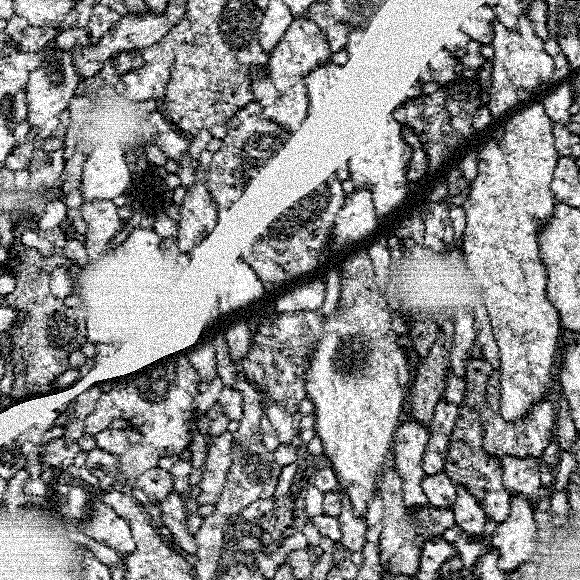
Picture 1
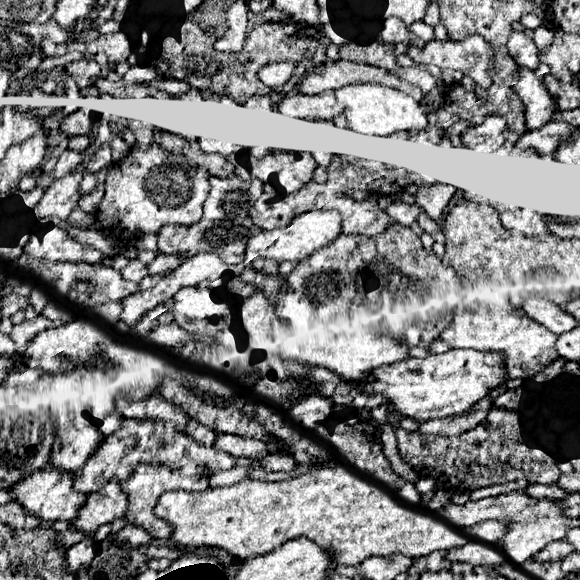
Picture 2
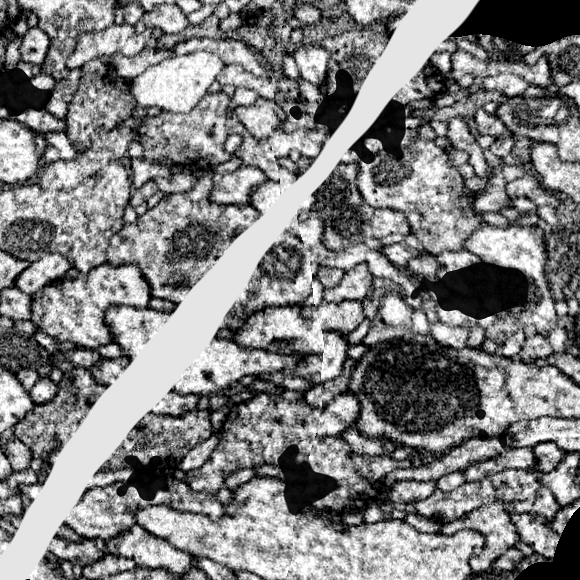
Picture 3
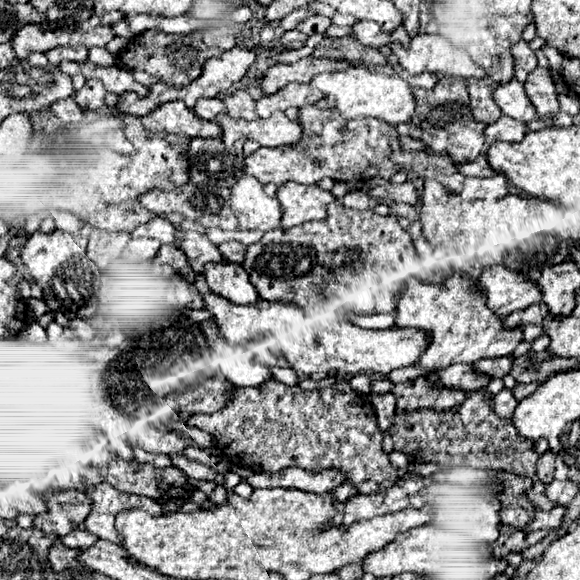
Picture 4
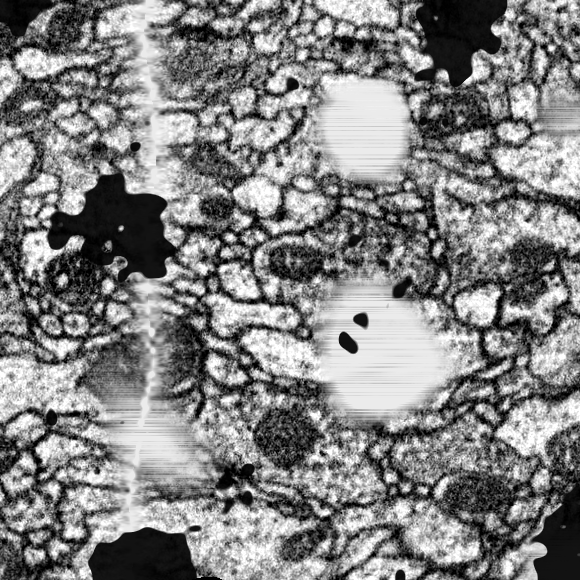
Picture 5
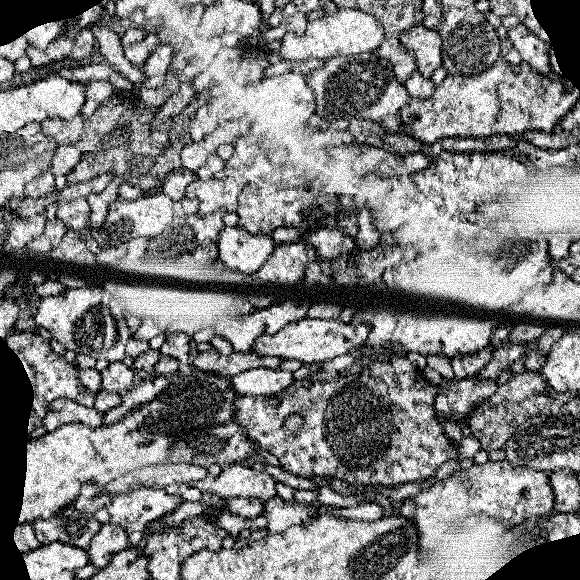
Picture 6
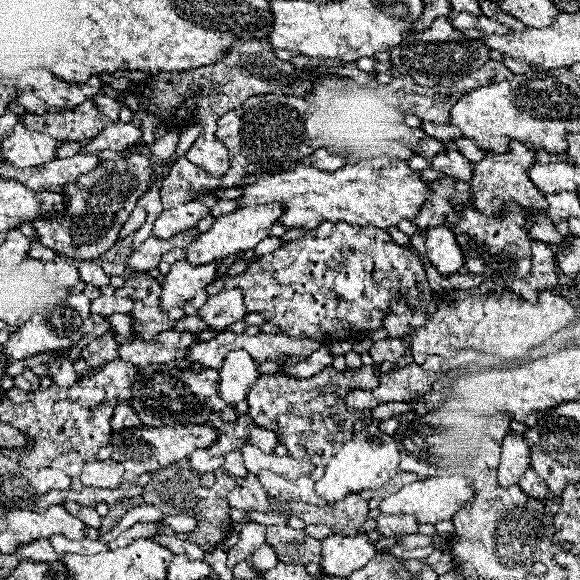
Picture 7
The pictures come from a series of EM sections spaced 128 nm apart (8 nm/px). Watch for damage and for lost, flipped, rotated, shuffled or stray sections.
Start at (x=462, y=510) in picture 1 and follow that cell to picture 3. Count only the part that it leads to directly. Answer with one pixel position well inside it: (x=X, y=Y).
(x=562, y=484)

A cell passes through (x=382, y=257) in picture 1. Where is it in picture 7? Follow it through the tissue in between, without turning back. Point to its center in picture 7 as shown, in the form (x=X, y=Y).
(x=172, y=221)

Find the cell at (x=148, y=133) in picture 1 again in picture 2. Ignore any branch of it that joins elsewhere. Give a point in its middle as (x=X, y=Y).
(x=433, y=201)

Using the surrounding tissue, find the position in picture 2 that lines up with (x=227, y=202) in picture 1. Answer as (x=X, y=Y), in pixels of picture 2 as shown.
(x=384, y=247)

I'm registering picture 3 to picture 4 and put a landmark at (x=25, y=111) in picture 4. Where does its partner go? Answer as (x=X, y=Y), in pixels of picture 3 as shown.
(x=553, y=145)

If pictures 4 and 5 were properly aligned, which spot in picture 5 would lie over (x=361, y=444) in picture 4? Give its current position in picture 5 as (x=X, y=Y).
(x=360, y=451)

